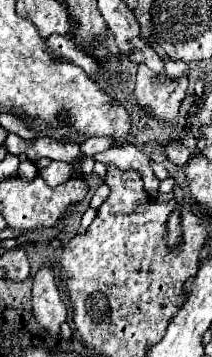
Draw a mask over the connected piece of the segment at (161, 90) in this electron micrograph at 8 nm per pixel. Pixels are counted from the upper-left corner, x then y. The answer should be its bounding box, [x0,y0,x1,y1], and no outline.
[135,64,187,122]

